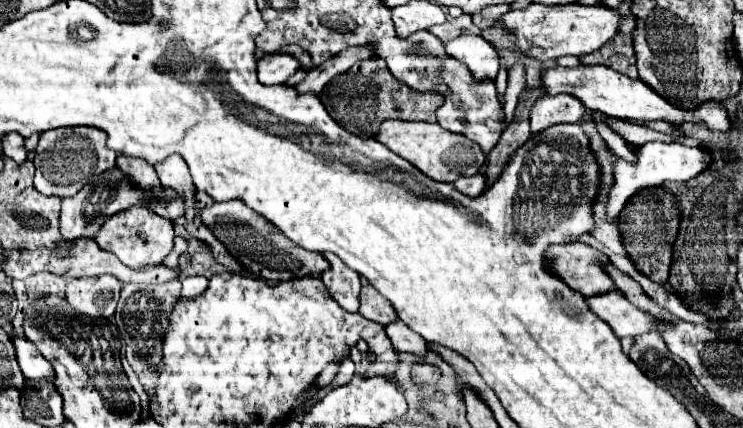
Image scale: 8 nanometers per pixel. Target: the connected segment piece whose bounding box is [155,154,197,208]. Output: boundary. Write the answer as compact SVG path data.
M177 154L169 156L165 162L159 162L159 166L155 170L157 170L157 176L159 176L161 184L165 188L171 188L175 192L175 196L183 198L185 208L195 206L197 188L195 188L193 180L191 180L189 168L187 168L187 164L185 164L185 160L181 156L177 156Z

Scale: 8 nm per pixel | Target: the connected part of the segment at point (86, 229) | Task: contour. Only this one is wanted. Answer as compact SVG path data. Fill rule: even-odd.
M109 170L107 174L101 174L97 178L91 178L77 196L73 198L63 198L61 204L61 236L65 242L75 242L79 238L95 238L97 232L103 226L103 218L111 218L113 214L127 210L133 204L139 204L141 200L141 190L137 190L135 186L129 186L129 180L121 174L121 170ZM69 222L69 224L67 224Z

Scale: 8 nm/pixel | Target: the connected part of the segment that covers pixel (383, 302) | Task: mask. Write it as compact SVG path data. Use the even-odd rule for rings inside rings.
M363 278L363 288L361 288L361 314L369 320L377 320L379 324L387 326L387 316L389 316L389 300L381 294L377 294L375 288L369 288L369 280Z

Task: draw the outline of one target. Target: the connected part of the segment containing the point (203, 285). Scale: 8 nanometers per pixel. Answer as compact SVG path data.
M189 276L183 280L183 290L181 290L181 298L183 300L191 300L197 298L199 294L203 294L209 286L209 278L207 276Z

